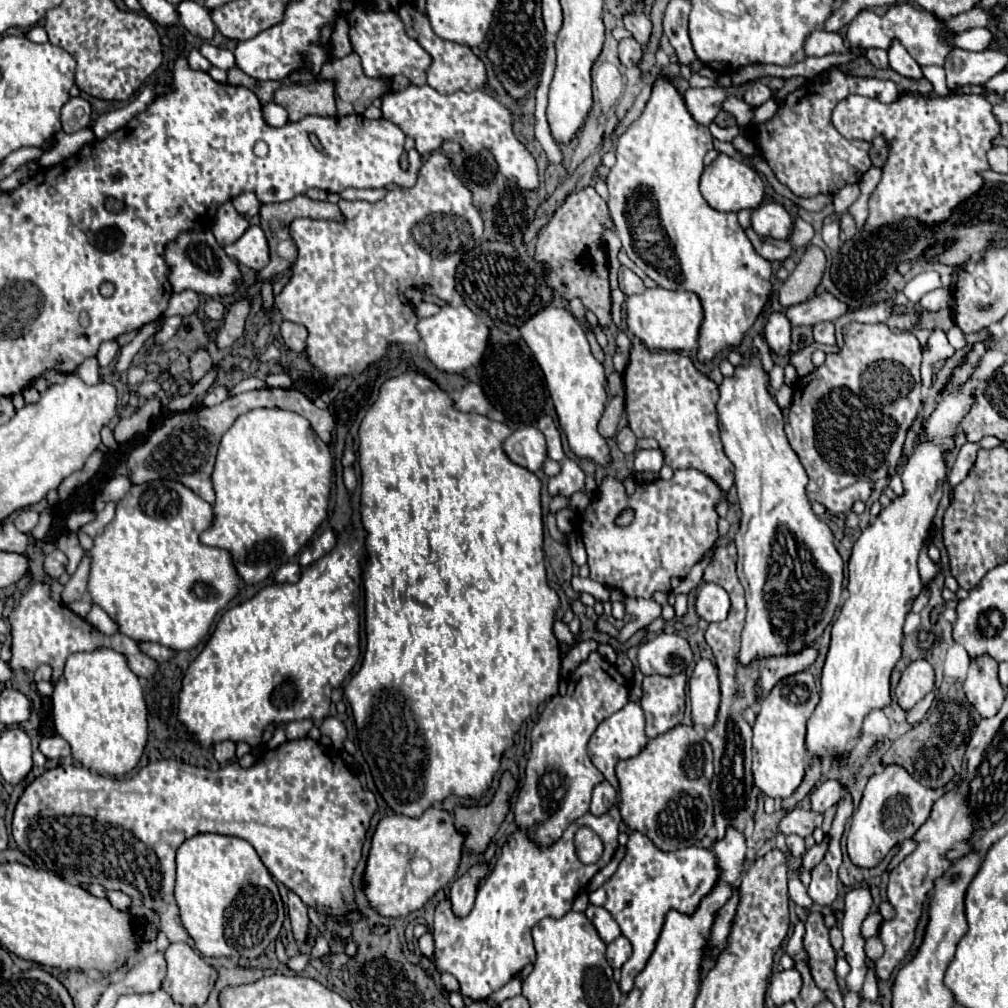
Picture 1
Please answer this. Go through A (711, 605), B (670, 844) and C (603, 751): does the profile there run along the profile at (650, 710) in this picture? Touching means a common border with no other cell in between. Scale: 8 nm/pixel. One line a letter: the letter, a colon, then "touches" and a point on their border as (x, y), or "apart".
A: apart
B: touches (665, 731)
C: touches (644, 720)

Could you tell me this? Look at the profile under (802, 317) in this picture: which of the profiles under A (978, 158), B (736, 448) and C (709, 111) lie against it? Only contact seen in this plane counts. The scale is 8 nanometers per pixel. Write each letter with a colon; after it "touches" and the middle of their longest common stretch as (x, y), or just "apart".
A: apart
B: apart
C: apart

